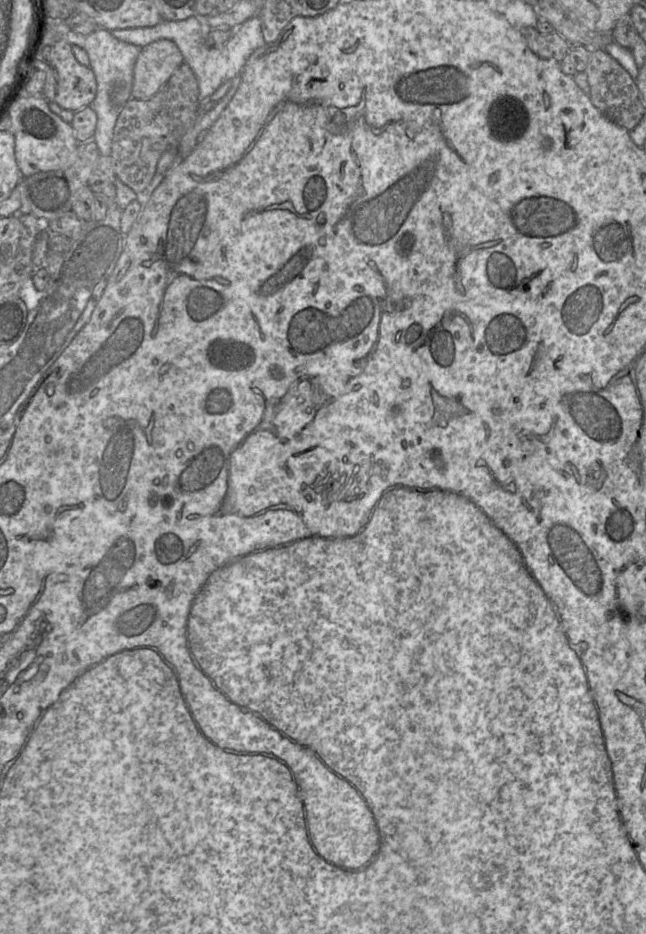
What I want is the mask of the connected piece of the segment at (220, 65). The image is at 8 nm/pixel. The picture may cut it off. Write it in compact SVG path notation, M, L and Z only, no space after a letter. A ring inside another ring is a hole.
M253 16L241 24L238 33L231 36L221 48L209 48L205 39L211 28L206 24L206 18L189 17L180 21L161 21L153 27L118 29L110 32L116 39L138 47L145 47L158 40L170 40L175 43L182 53L184 63L191 68L197 79L199 100L202 102L211 97L223 83L240 74L250 55L266 44L260 19Z

